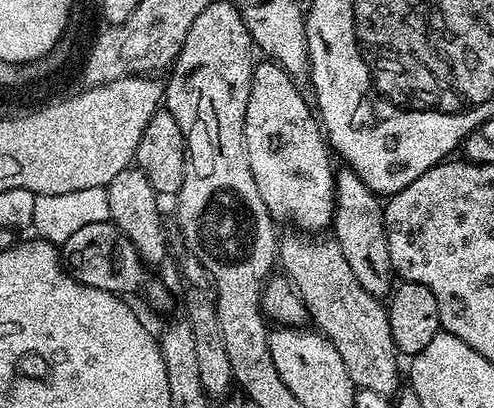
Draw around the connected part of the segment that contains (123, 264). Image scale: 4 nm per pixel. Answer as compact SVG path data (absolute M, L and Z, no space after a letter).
M110 220L87 223L87 227L79 227L79 231L75 231L75 235L71 235L71 239L67 239L60 246L59 252L65 268L73 274L77 281L82 281L84 285L106 289L108 293L126 295L125 293L135 292L145 281L146 262L141 260L137 249L131 243L131 239L122 235L117 230L117 226Z

